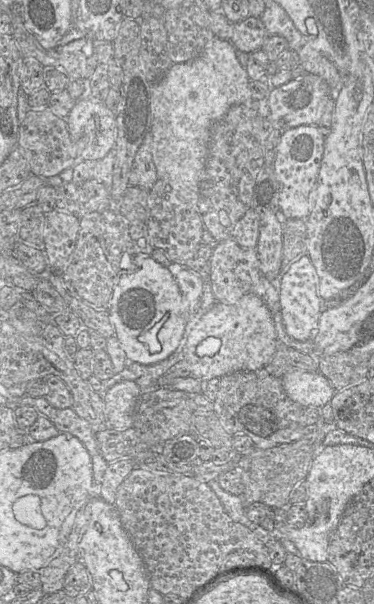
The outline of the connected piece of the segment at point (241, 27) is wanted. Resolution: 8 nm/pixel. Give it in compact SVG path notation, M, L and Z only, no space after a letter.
M248 16L234 24L230 41L237 50L251 54L262 49L269 35L259 17Z

